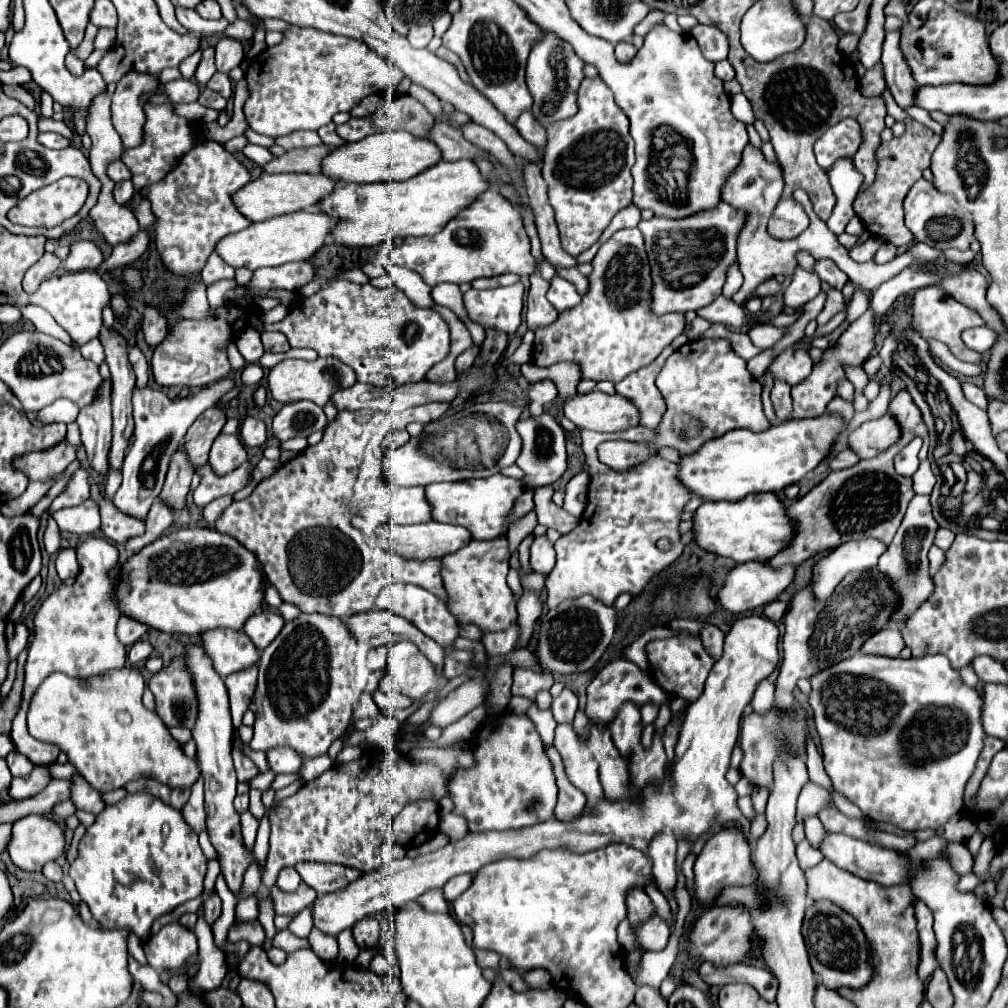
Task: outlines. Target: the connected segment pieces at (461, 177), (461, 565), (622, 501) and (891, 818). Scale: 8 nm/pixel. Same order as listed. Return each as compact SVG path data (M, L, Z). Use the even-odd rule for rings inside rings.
M473 160L439 162L429 170L405 182L377 182L377 184L345 184L337 186L333 194L319 202L325 214L339 218L333 236L343 246L375 246L391 238L405 236L433 236L461 210L471 206L479 194L491 184L481 176Z
M499 536L489 542L471 540L465 548L447 554L443 558L443 582L449 594L447 608L457 618L457 622L469 622L483 628L483 632L505 630L517 620L515 596L507 586L509 572L509 550L507 536Z
M645 426L611 434L593 430L581 432L583 452L587 456L591 476L587 506L577 528L555 542L557 564L545 580L549 608L559 606L567 598L579 598L583 594L591 594L611 606L613 600L623 592L639 594L655 574L665 570L681 556L685 546L681 544L679 522L683 508L693 494L679 484L677 464L663 458L651 458L631 468L627 474L617 474L597 460L597 446L605 440L651 440L651 436L653 430ZM661 536L667 536L673 542L669 552L657 550L655 542Z
M855 654L809 678L815 726L821 738L823 764L833 788L861 808L873 822L889 822L903 830L937 830L963 810L963 794L983 748L983 700L963 684L941 654L923 658L889 658Z

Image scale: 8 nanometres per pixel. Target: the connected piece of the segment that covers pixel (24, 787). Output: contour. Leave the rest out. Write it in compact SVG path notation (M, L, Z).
M35 766L29 776L25 776L25 778L13 778L11 788L9 788L9 794L15 800L31 798L31 796L39 794L49 782L51 782L49 766Z

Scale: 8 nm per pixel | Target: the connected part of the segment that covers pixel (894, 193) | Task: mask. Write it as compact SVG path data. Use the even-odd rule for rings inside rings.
M888 88L886 89L882 98L886 104L887 114L892 116L895 121L904 122L905 132L901 138L893 138L891 142L885 142L879 146L879 150L877 150L877 160L879 160L877 178L871 188L857 194L853 208L873 236L883 236L887 242L891 242L895 246L907 246L913 240L913 234L903 224L903 198L907 196L909 188L921 178L921 172L925 168L929 168L931 154L937 148L941 138L931 128L919 124L905 110L899 108Z

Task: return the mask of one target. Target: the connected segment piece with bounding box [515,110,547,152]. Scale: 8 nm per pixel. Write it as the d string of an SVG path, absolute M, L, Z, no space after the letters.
M529 110L521 114L521 118L515 122L515 126L517 126L517 130L521 132L521 136L523 136L527 142L535 144L541 152L545 150L545 144L547 144L545 128L533 118L533 114L531 114Z

